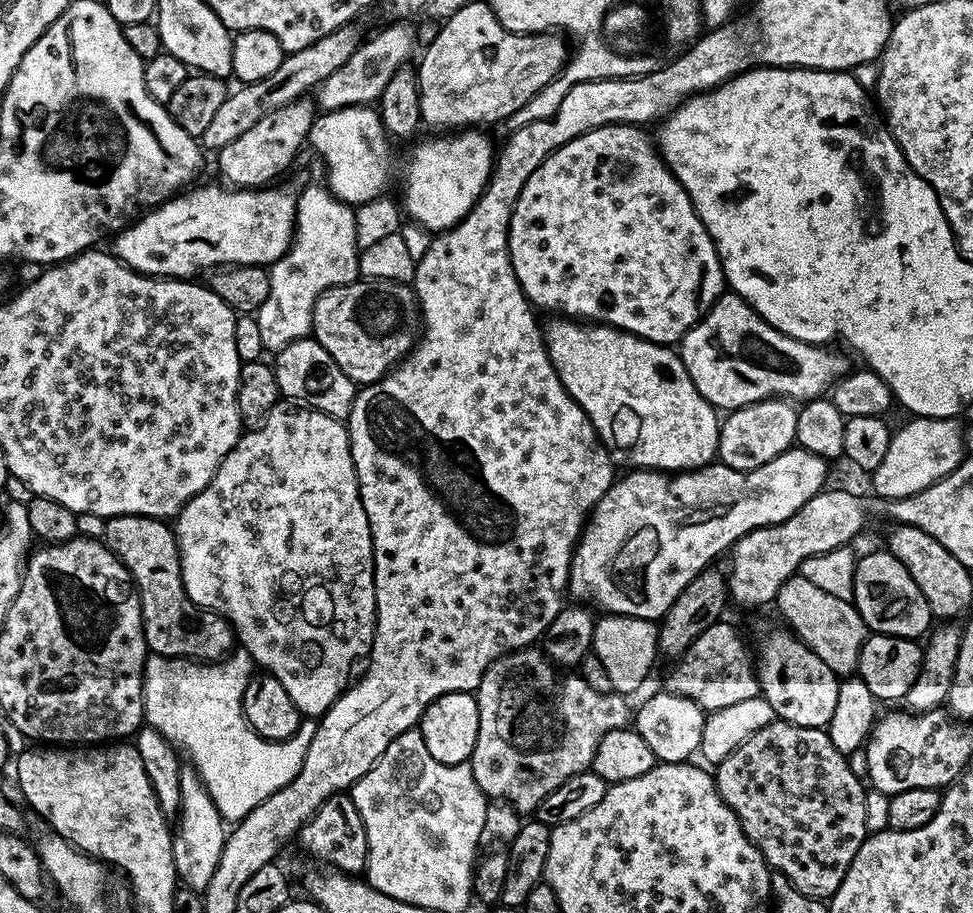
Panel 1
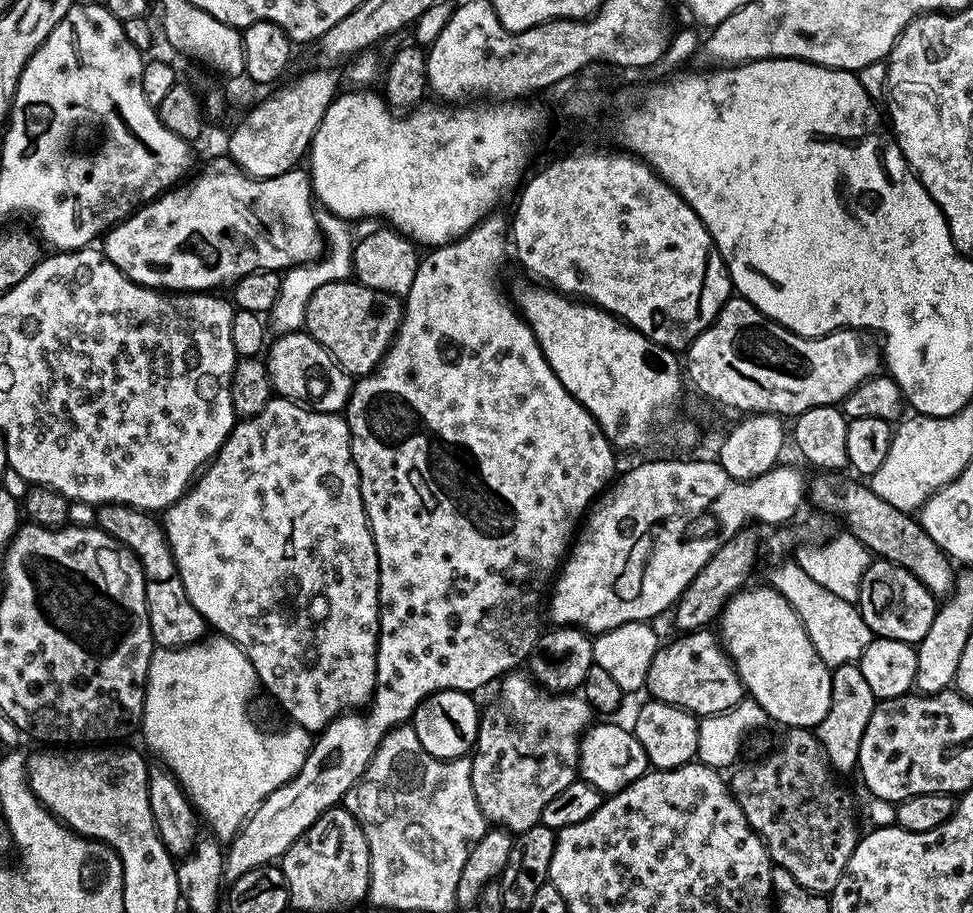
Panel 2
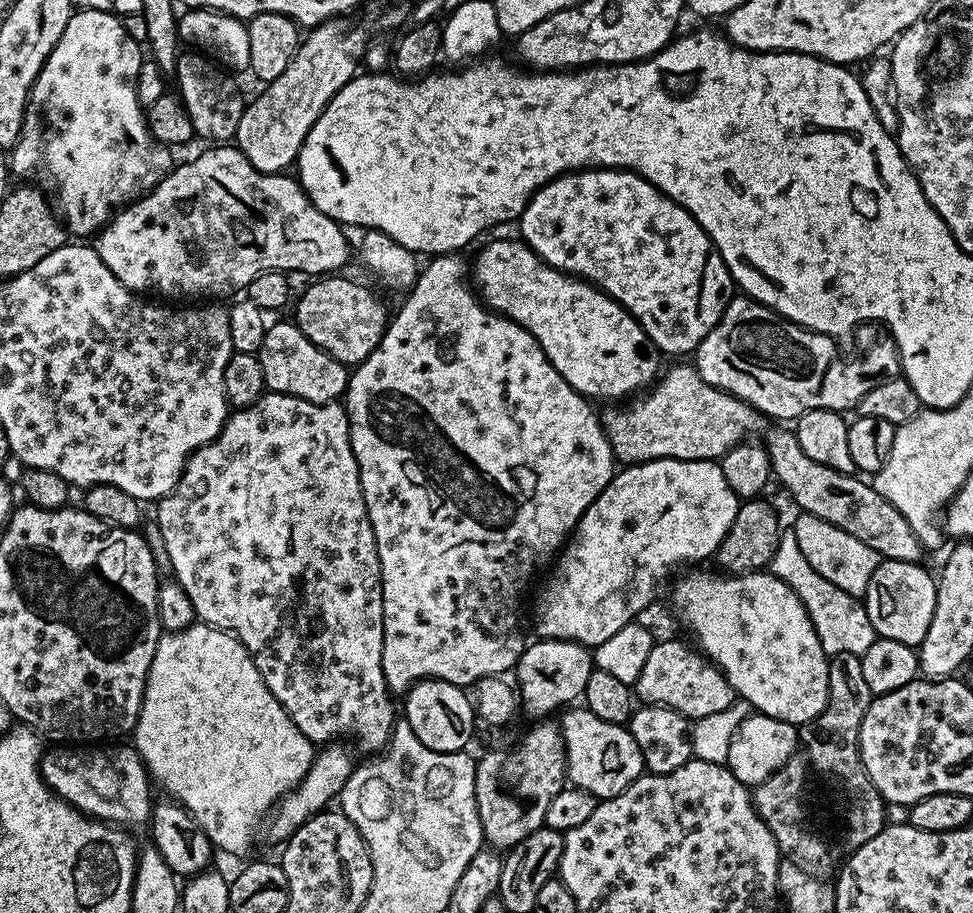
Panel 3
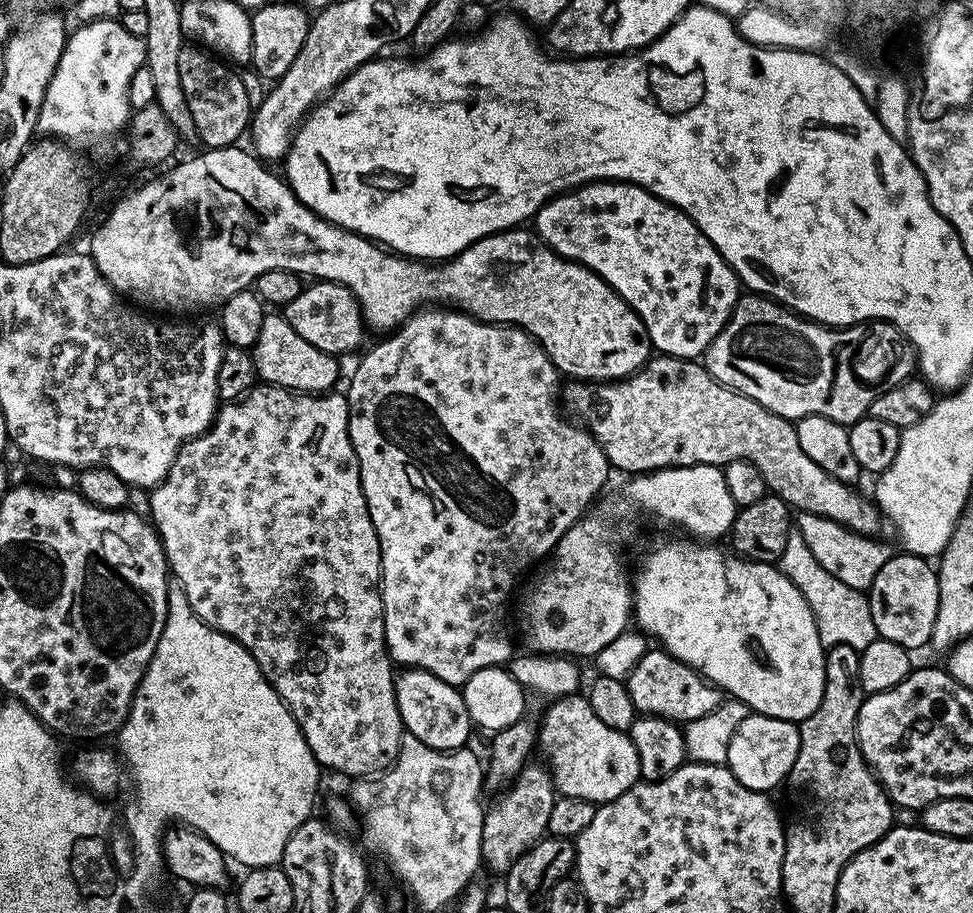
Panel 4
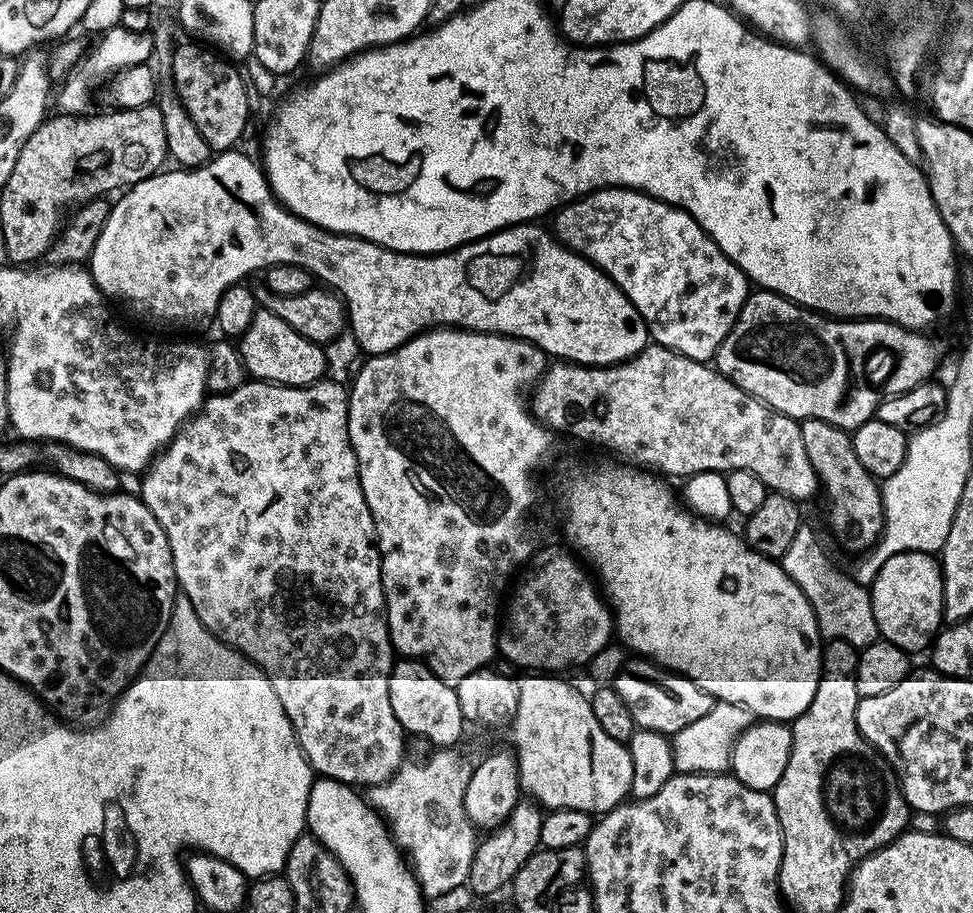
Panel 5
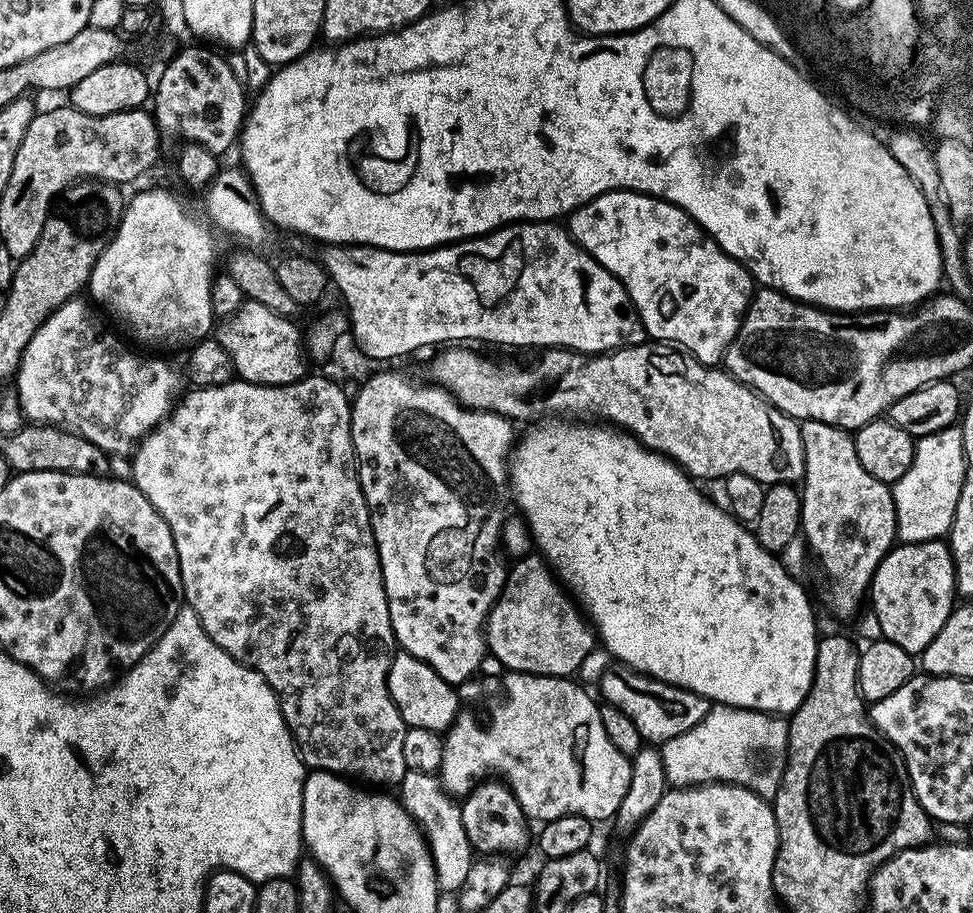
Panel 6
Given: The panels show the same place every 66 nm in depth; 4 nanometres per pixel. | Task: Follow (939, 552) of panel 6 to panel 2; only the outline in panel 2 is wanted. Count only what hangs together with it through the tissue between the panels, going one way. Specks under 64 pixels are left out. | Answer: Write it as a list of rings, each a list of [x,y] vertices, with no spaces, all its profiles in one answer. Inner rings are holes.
[[[876,558],[869,563],[860,580],[858,607],[866,625],[877,637],[894,638],[915,646],[922,638],[926,638],[926,630],[930,630],[930,622],[934,622],[938,600],[926,590],[926,586],[922,586],[922,582],[918,582],[918,578],[914,578],[914,574],[910,574],[910,570],[897,564],[891,564],[889,560]]]

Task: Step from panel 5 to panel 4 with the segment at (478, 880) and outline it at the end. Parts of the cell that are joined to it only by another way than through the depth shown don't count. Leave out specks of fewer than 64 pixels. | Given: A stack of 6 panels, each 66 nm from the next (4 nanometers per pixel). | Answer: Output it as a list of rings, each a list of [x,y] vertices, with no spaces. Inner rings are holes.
[[[535,762],[524,767],[519,776],[499,793],[493,808],[489,807],[482,822],[482,842],[480,859],[485,869],[506,874],[526,850],[530,850],[548,832],[550,810],[558,799],[558,793],[552,782],[552,773],[547,767],[540,768]]]

